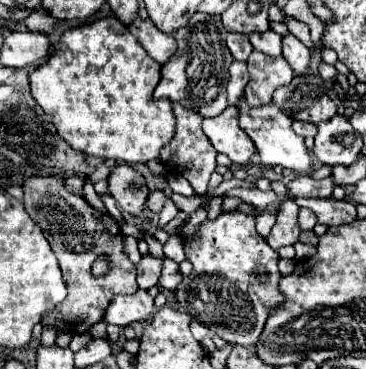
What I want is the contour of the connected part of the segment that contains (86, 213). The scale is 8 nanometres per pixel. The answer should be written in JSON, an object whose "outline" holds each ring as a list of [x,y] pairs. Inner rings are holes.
{"outline":[[[34,176],[28,178],[22,186],[24,190],[24,206],[32,220],[42,228],[50,248],[54,250],[60,270],[64,276],[64,284],[68,288],[68,296],[48,314],[42,316],[44,326],[54,326],[58,330],[70,334],[84,334],[92,324],[100,322],[104,310],[118,294],[134,294],[136,286],[136,266],[124,254],[124,236],[120,232],[120,224],[106,212],[94,210],[82,196],[66,190],[64,176]],[[108,254],[110,270],[108,274],[96,278],[90,268],[96,256]]]}

